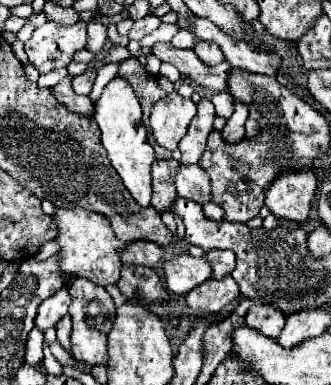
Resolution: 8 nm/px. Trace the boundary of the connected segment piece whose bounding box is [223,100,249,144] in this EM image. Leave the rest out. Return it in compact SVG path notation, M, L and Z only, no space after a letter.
M235 100L235 112L233 112L233 116L227 120L227 124L225 124L225 128L223 128L223 138L225 138L227 142L237 144L239 140L245 138L245 128L243 128L243 124L245 124L247 116L249 116L247 106L245 106L243 102Z

